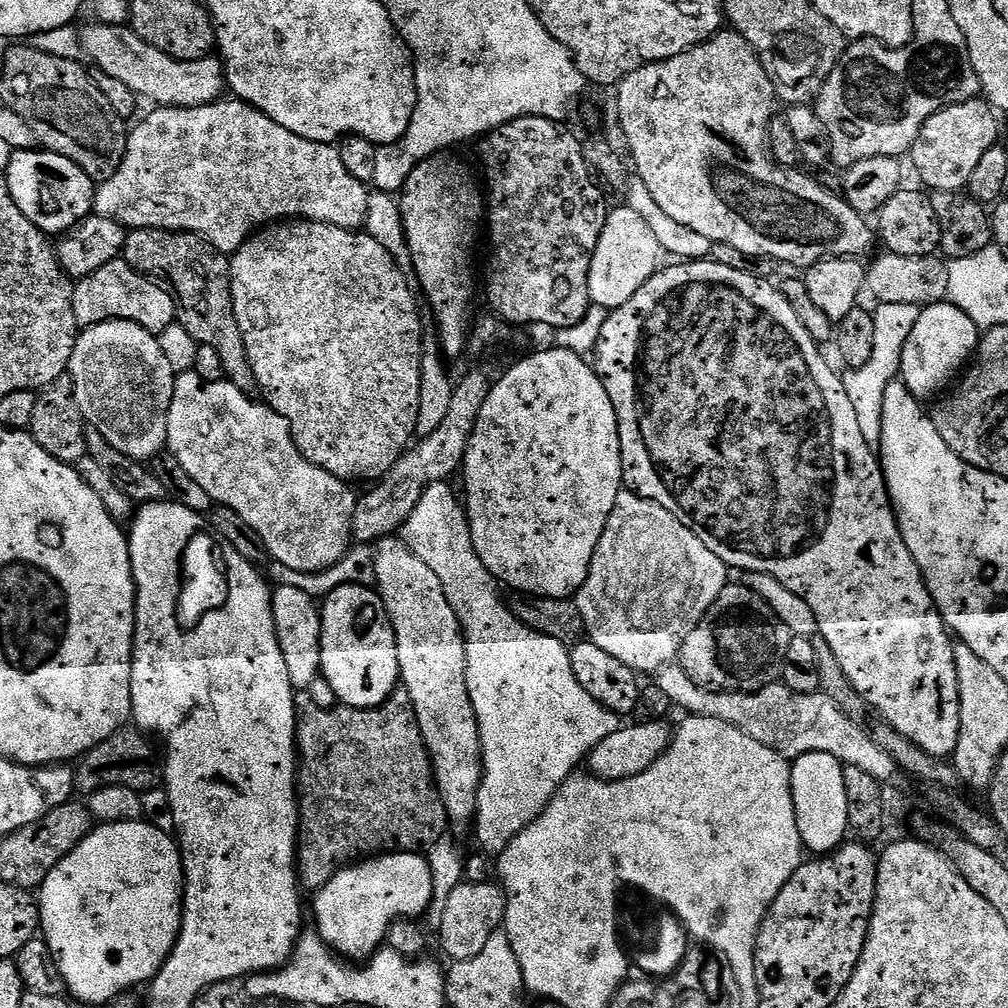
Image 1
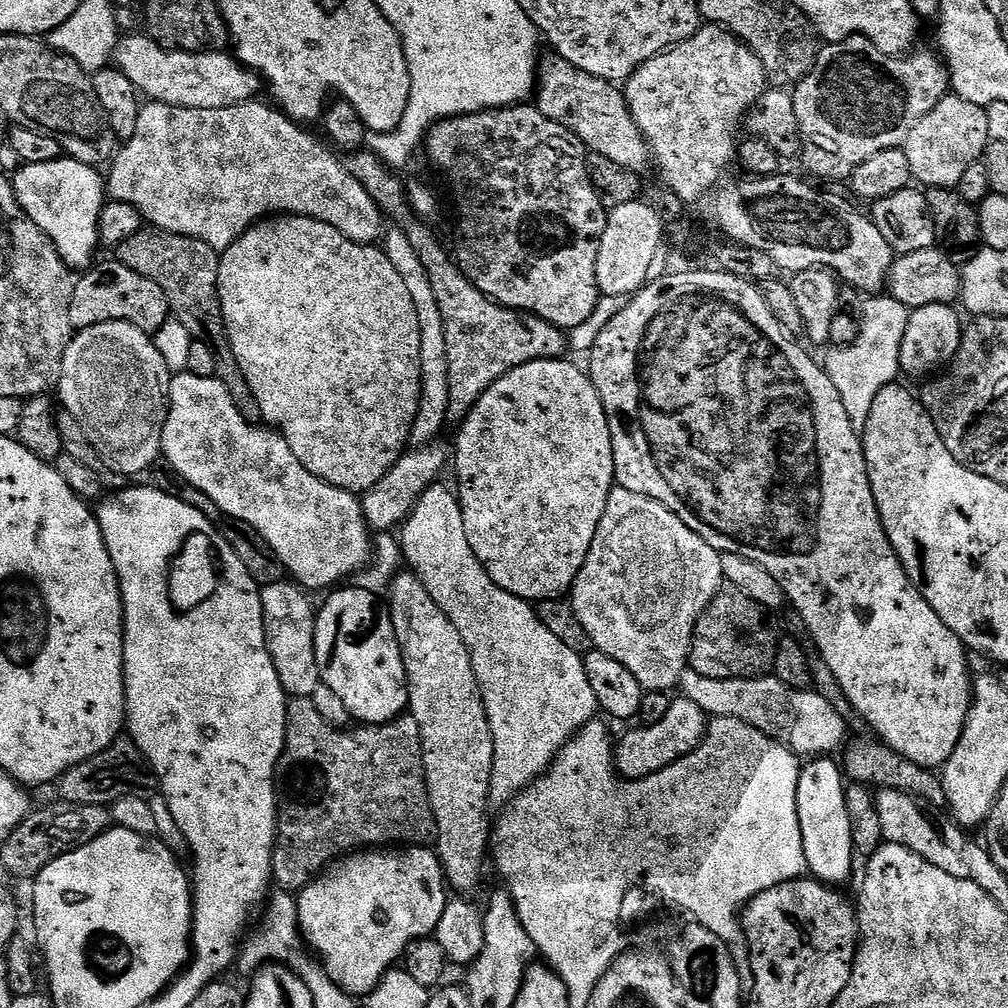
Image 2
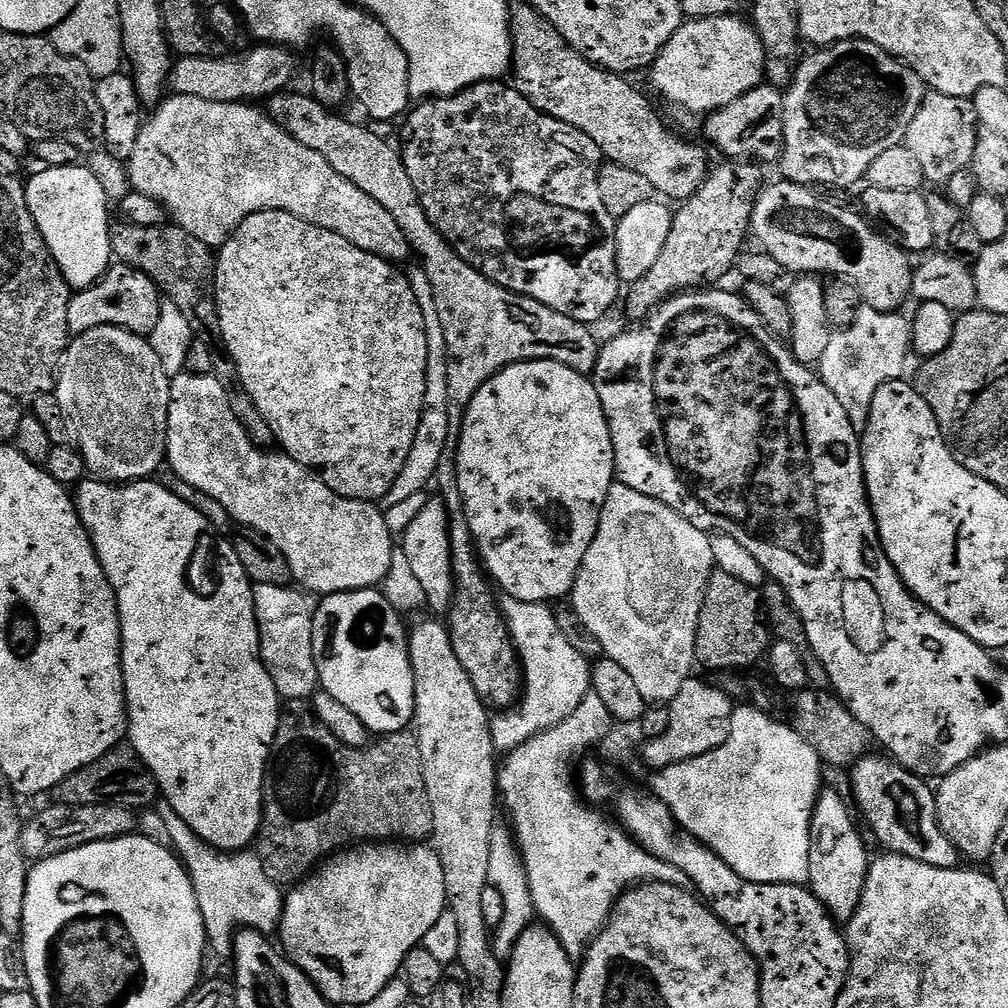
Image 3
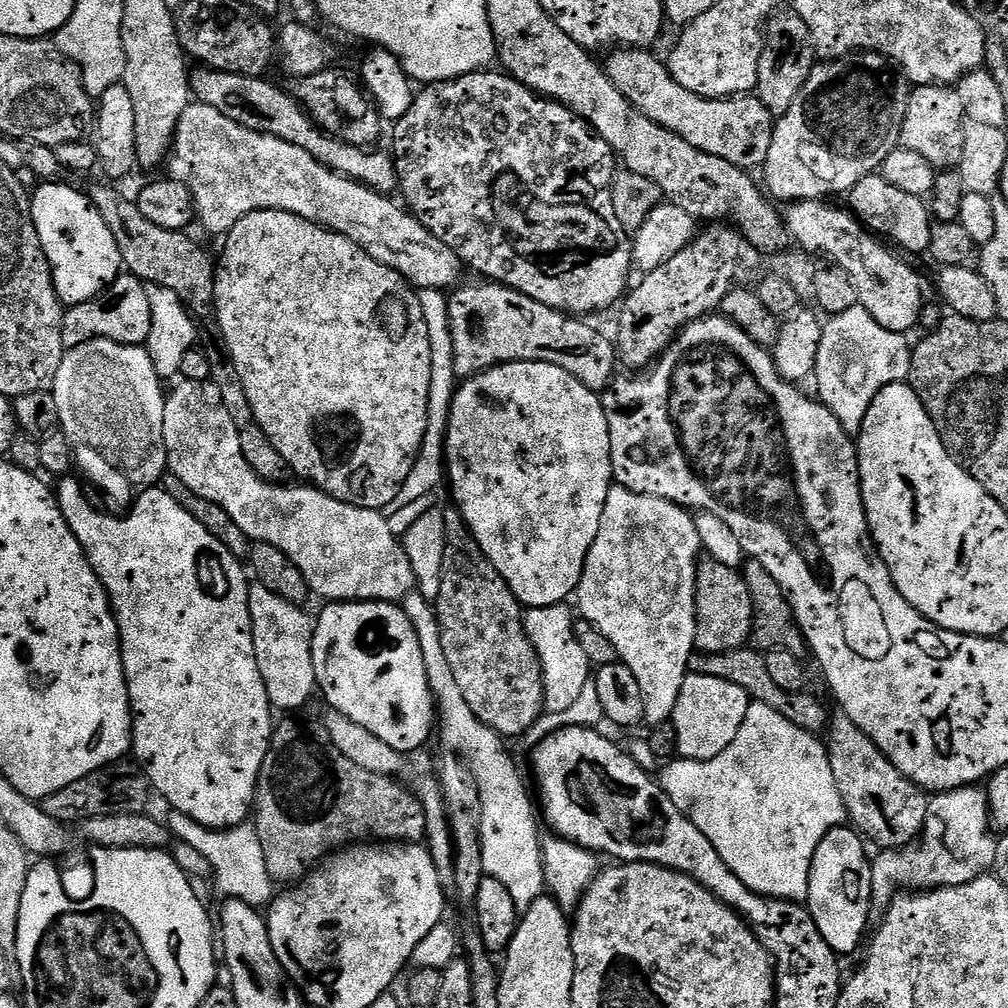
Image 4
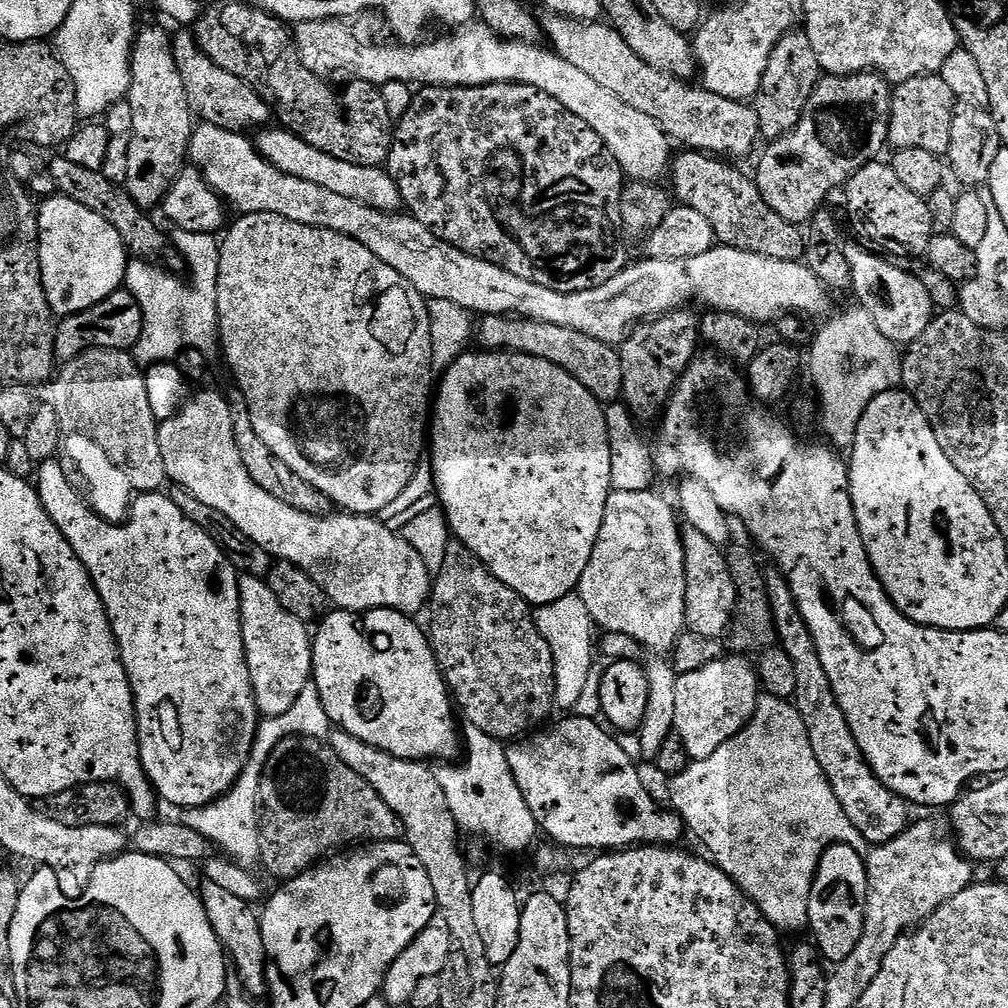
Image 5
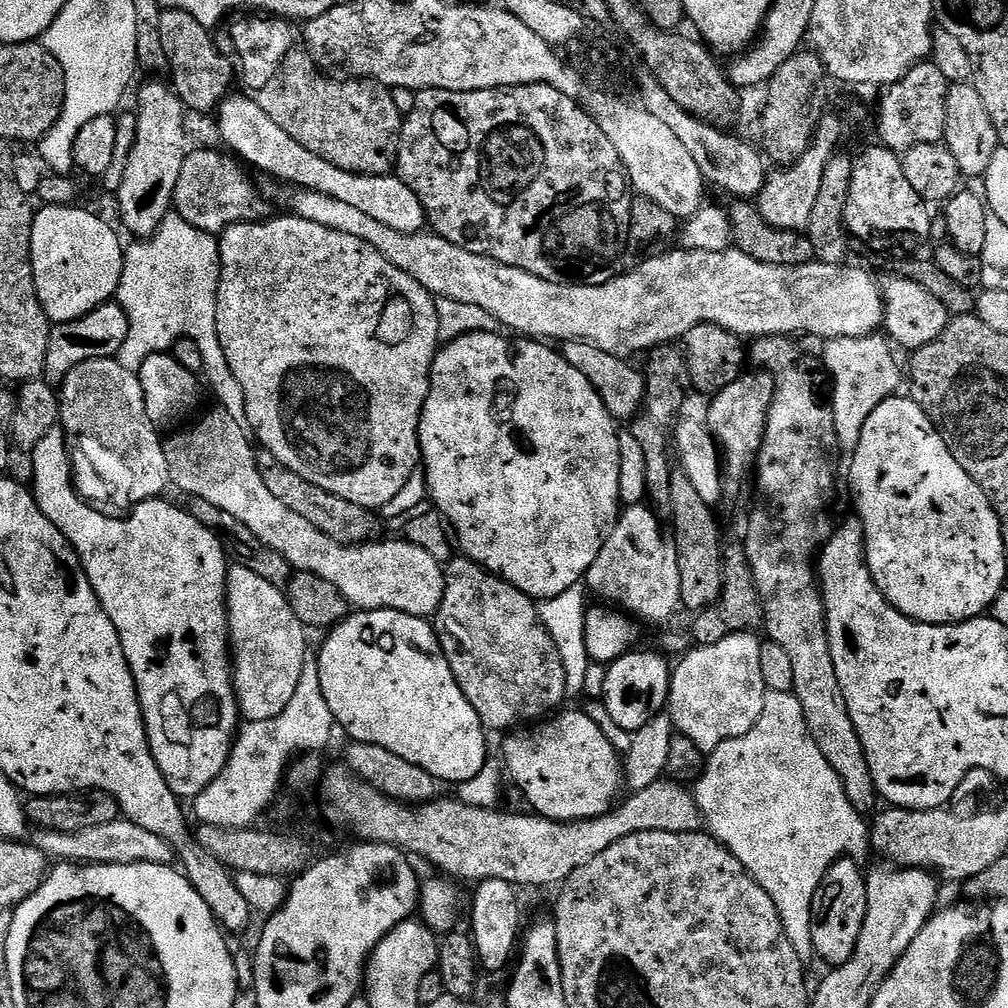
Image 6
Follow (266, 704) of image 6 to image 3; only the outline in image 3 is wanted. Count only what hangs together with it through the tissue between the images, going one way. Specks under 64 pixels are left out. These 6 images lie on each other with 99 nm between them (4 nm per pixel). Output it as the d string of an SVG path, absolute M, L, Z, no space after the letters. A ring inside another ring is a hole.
M265 584L255 585L252 593L260 635L260 657L278 690L281 701L307 701L318 688L318 670L314 662L312 641L314 608L313 605L308 605L309 597L292 586L282 588Z

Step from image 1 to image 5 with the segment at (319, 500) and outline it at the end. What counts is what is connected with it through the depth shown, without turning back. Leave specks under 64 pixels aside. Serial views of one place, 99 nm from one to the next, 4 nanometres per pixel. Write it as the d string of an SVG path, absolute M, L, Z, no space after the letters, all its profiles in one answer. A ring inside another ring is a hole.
M222 391L220 392L200 392L189 395L184 401L180 411L170 420L165 420L160 424L160 433L158 440L162 446L162 458L164 465L168 470L167 479L173 485L185 488L189 496L198 498L198 502L206 502L206 506L214 506L214 510L222 510L222 514L226 514L226 518L230 518L230 522L234 522L248 537L254 542L258 542L258 546L262 546L273 558L279 558L281 561L298 566L302 570L306 570L310 574L310 578L314 578L324 593L328 595L329 601L337 609L347 610L357 614L370 612L374 608L393 608L396 612L405 614L416 614L420 607L429 603L432 588L434 585L433 573L428 571L428 566L420 556L418 550L414 550L414 546L410 546L410 542L404 540L403 535L399 531L391 532L389 525L385 521L376 516L358 516L355 514L325 514L315 516L310 512L302 510L294 510L294 506L286 506L286 502L278 502L278 498L274 498L274 494L270 494L266 490L262 490L262 486L258 486L258 482L254 482L254 478L250 476L244 462L242 460L242 450L238 450L238 442L234 432L234 418L232 417L232 405L228 402L228 397Z

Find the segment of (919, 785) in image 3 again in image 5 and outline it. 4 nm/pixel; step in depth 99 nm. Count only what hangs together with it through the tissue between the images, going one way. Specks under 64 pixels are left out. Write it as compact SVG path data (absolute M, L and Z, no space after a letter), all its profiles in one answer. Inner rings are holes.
M773 579L770 591L779 643L786 650L786 654L794 658L794 666L798 666L800 683L798 707L800 713L804 715L805 722L808 723L814 756L818 758L842 810L846 810L846 818L850 818L850 822L858 826L862 838L866 838L872 846L890 842L898 838L898 834L907 830L910 823L910 817L908 817L910 805L907 800L902 799L878 779L862 754L850 730L850 722L846 722L846 714L838 702L830 678L820 661L820 654L816 649L811 630L798 615L797 600L793 596L793 590L789 587L787 579Z

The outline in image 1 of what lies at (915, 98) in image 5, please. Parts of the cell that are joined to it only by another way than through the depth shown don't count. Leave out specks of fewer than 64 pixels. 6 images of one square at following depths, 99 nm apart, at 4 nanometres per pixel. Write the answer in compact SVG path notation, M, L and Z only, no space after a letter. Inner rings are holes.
M977 98L947 104L938 110L922 126L918 138L912 143L910 159L925 184L932 192L962 192L967 189L970 176L978 162L988 150L995 147L1000 139L1000 124L996 121L997 109L987 100Z

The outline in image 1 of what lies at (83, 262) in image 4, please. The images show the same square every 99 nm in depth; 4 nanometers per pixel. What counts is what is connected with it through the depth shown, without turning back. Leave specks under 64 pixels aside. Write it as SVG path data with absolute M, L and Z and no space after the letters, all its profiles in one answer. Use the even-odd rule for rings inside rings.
M13 152L6 169L8 189L18 210L45 234L67 234L94 212L94 180L70 158L57 152Z

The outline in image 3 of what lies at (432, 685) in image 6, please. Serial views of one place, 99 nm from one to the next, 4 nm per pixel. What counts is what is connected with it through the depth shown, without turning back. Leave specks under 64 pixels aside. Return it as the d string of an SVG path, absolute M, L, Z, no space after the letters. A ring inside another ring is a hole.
M363 588L357 592L339 592L333 596L323 597L319 601L318 607L315 609L312 618L312 641L314 642L314 662L318 670L318 684L323 691L330 694L330 698L338 698L338 702L342 702L342 706L346 706L346 710L358 714L358 718L362 718L362 722L368 727L369 733L379 734L381 737L390 736L398 732L405 731L413 723L416 714L416 691L414 690L414 674L412 673L412 663L410 662L410 654L408 653L408 632L406 624L404 628L402 616L396 612L394 607L390 606L390 602L384 596L383 591L376 588Z

